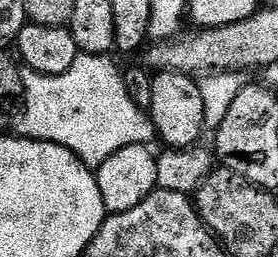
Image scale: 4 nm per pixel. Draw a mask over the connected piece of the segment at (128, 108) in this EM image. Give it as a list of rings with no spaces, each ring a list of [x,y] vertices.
[[[78,57],[75,65],[67,69],[67,73],[58,75],[44,75],[35,73],[29,67],[21,67],[21,80],[25,86],[25,102],[19,116],[20,134],[27,139],[38,139],[55,145],[63,145],[63,149],[71,149],[75,157],[79,157],[85,164],[94,169],[103,165],[107,157],[119,153],[119,149],[127,149],[127,145],[152,144],[155,139],[153,120],[139,106],[127,97],[124,78],[113,75],[93,75],[89,67],[85,67],[86,60]]]

